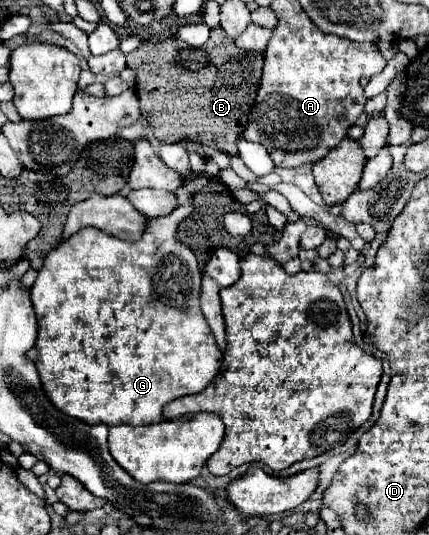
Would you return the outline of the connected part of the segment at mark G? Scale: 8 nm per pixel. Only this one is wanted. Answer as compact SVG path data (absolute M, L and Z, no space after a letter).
M187 202L181 208L175 208L173 214L169 216L159 216L159 218L149 218L145 232L141 236L141 240L137 242L125 242L119 238L113 238L97 228L83 228L81 232L73 234L69 240L61 242L57 248L53 248L53 252L49 252L49 256L43 262L43 268L37 274L35 284L31 286L29 294L31 294L31 302L33 302L33 310L37 316L37 324L39 324L39 336L35 346L27 352L27 358L35 362L39 376L41 376L41 384L49 396L49 400L67 416L79 418L87 424L97 424L103 422L107 426L117 426L117 424L131 424L131 426L147 426L147 424L157 424L161 422L161 410L167 402L187 396L187 394L197 394L201 390L207 388L207 384L217 376L217 372L221 370L221 352L217 348L215 336L211 334L211 328L199 308L199 294L201 294L201 280L203 280L203 272L197 264L195 254L177 240L177 226L181 222L181 218L187 218L193 214L193 204Z

